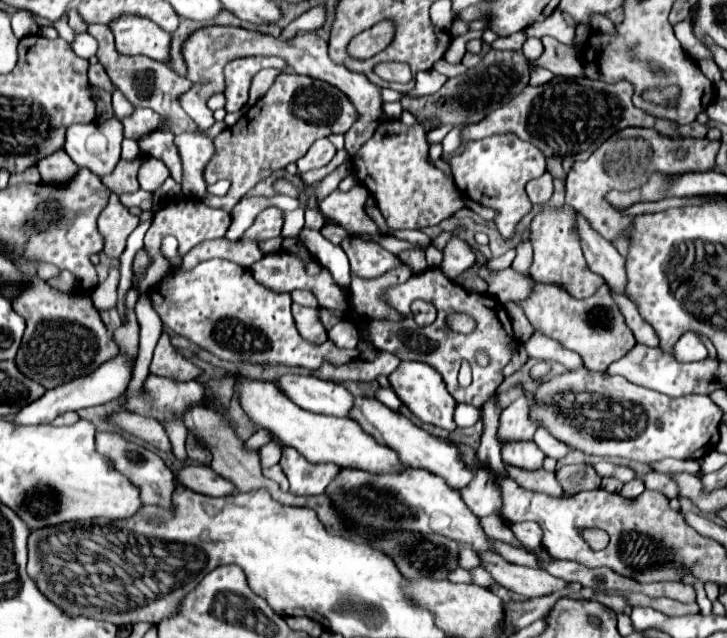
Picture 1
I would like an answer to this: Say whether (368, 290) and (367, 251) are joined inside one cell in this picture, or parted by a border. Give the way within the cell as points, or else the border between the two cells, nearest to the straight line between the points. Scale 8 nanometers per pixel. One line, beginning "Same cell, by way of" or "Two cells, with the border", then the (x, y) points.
Two cells, with the border (351, 276), (367, 280), (377, 279), (378, 277), (381, 277), (382, 275), (389, 273), (390, 271), (396, 270), (398, 267), (402, 265), (403, 261)

